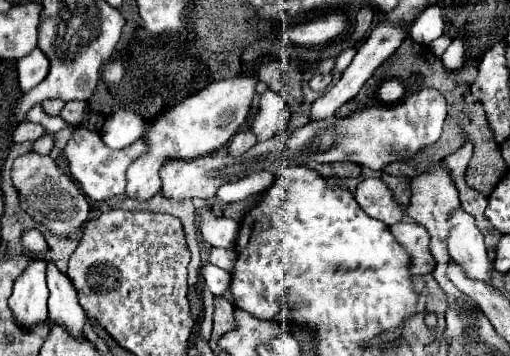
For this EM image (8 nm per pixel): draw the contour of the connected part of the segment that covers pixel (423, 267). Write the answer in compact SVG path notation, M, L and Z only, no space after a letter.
M398 222L390 226L390 232L402 244L402 248L410 254L410 272L412 276L430 274L436 266L434 256L430 254L430 236L428 232L414 222Z

